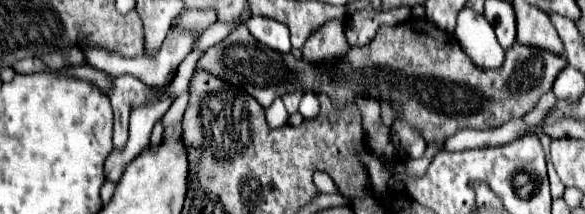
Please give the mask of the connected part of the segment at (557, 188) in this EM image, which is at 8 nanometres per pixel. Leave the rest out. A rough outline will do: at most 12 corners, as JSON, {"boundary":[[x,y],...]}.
{"boundary":[[548,164],[552,198],[560,198],[564,184],[558,180],[554,166]]}

